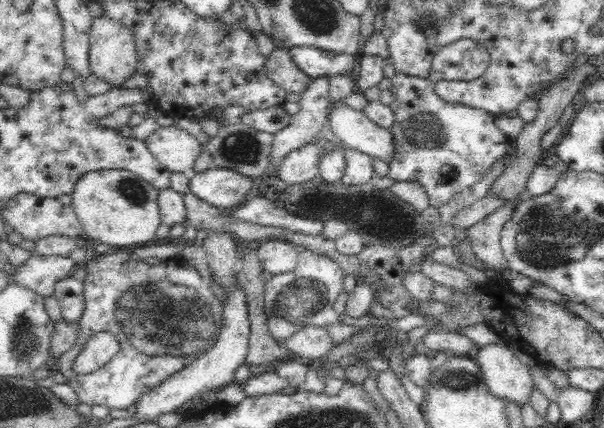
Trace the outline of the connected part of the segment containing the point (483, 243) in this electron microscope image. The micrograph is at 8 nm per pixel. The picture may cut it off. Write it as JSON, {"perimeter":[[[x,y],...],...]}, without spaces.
{"perimeter":[[[514,200],[507,201],[461,234],[461,237],[469,239],[477,259],[498,272],[508,269],[508,260],[504,257],[499,239],[503,225],[512,217],[514,210]]]}

